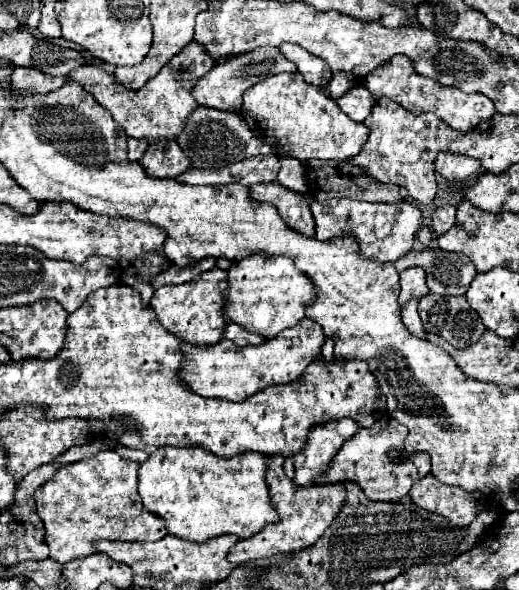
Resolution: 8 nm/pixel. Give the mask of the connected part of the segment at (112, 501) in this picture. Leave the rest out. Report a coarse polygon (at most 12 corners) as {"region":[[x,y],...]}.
{"region":[[105,450],[37,488],[51,560],[167,534]]}

